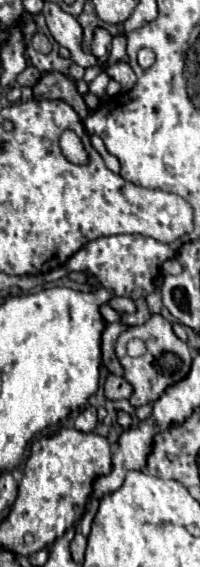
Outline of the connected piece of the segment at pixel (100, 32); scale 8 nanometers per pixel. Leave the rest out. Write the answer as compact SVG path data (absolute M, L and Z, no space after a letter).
M98 28L96 34L94 34L94 40L92 40L92 54L98 58L100 64L108 62L110 42L112 42L112 36L104 28Z

